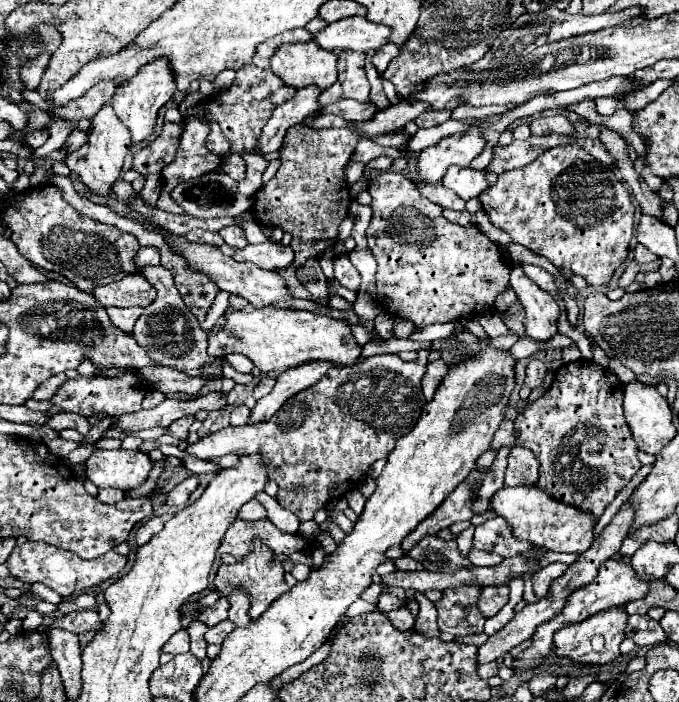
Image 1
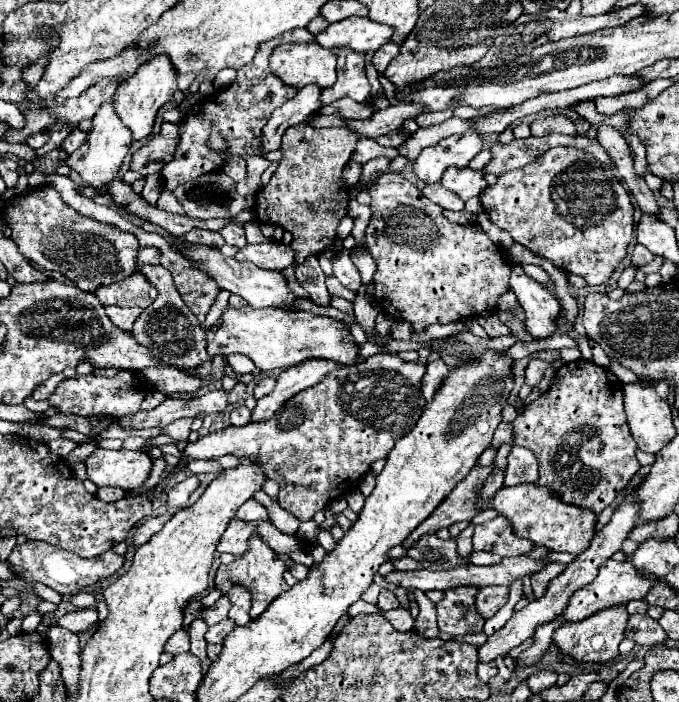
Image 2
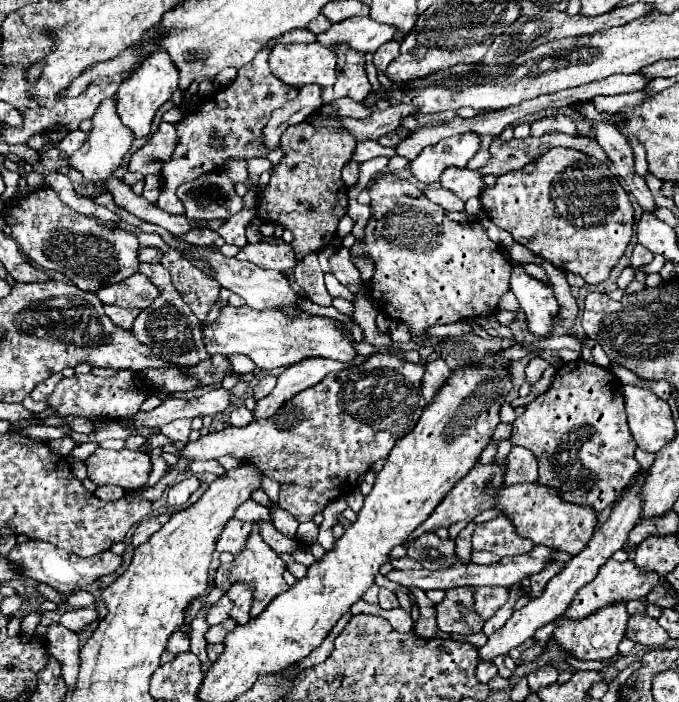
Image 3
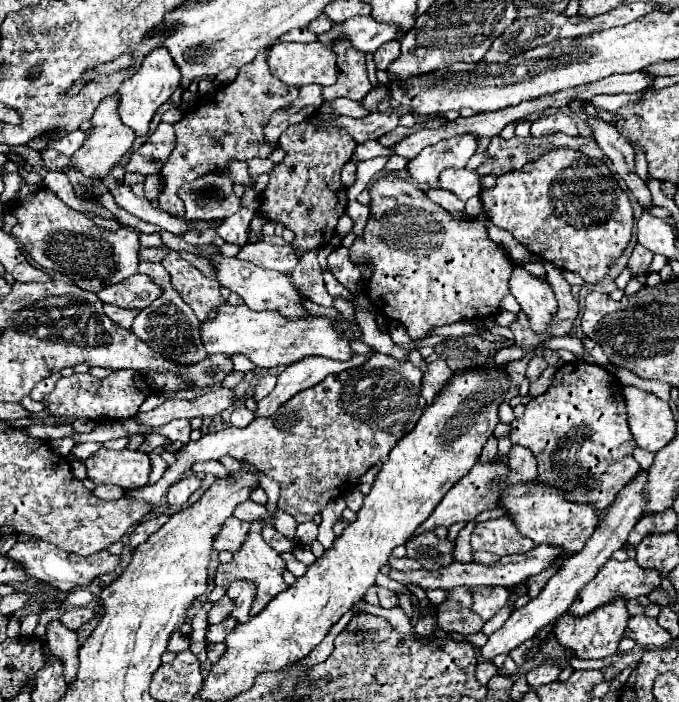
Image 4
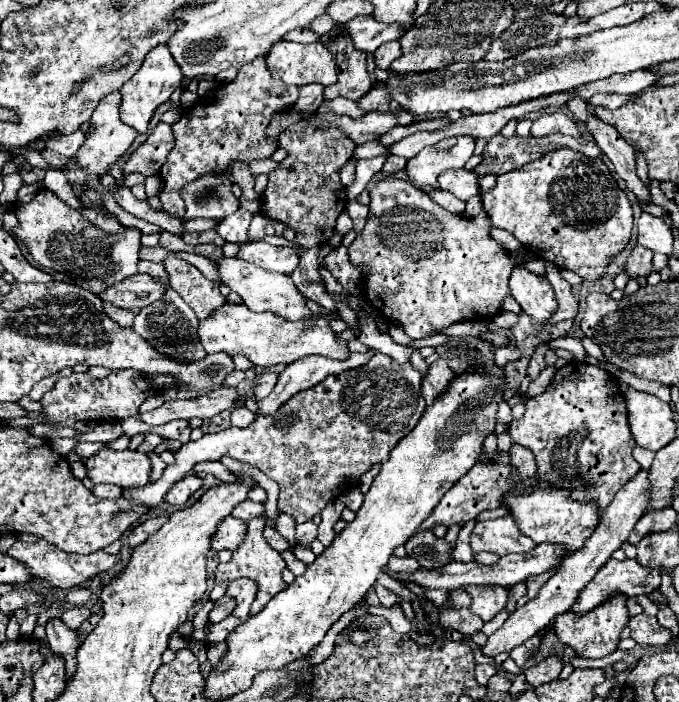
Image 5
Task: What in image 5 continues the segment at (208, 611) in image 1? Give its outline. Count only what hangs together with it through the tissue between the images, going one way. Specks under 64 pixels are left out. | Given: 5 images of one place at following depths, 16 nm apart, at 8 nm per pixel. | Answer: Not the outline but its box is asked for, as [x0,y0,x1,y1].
[208,596,236,624]

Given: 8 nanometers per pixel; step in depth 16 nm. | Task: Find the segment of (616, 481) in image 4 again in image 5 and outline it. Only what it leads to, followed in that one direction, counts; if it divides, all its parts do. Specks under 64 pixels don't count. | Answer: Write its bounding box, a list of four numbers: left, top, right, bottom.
[510,362,640,508]

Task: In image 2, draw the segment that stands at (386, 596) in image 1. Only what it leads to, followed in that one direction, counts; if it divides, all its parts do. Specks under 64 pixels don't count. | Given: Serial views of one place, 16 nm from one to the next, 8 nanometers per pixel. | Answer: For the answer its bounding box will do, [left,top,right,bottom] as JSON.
[378,590,400,610]

